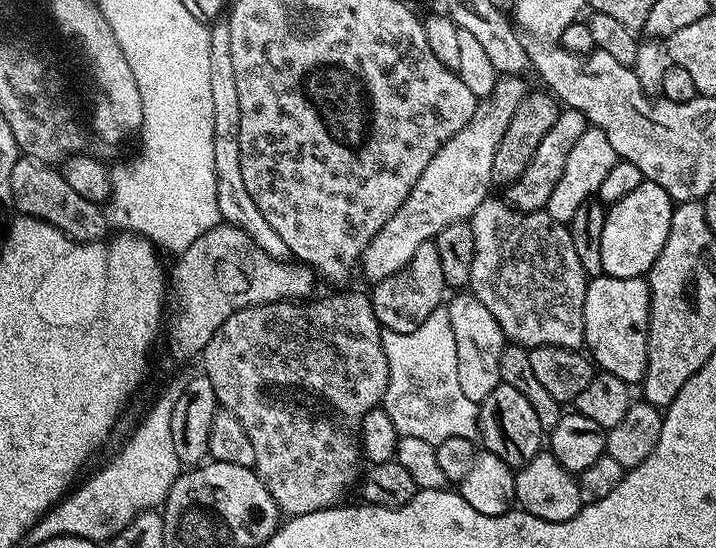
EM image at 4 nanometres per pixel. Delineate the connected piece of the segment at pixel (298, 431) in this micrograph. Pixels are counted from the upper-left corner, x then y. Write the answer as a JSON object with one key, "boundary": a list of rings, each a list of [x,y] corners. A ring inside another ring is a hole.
{"boundary":[[[340,290],[332,294],[336,296],[324,296],[321,300],[308,298],[303,302],[279,300],[277,304],[251,304],[249,308],[230,314],[230,318],[226,318],[222,326],[218,326],[214,338],[210,338],[210,342],[204,347],[202,353],[202,359],[204,359],[202,372],[210,378],[210,386],[214,386],[217,405],[234,414],[238,422],[242,422],[242,428],[246,430],[246,434],[250,434],[250,442],[254,445],[256,459],[254,470],[260,475],[260,480],[266,486],[266,490],[270,490],[281,513],[288,518],[310,514],[323,508],[334,508],[343,505],[349,499],[348,491],[351,488],[353,491],[357,487],[358,477],[362,472],[360,423],[366,413],[381,407],[386,394],[390,369],[387,365],[386,351],[383,350],[383,331],[376,320],[371,299],[365,293],[363,296],[360,292],[352,291]]]}

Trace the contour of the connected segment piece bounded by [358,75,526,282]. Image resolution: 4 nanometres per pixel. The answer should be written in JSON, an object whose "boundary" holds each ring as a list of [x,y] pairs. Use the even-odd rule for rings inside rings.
{"boundary":[[[501,75],[494,90],[490,90],[490,94],[477,103],[470,122],[466,122],[466,126],[462,126],[462,130],[458,130],[458,134],[454,134],[454,138],[450,138],[440,147],[438,154],[430,158],[426,170],[422,170],[422,178],[414,182],[414,190],[410,190],[406,202],[398,206],[394,218],[390,218],[390,222],[386,222],[386,226],[382,226],[382,230],[378,230],[378,234],[374,234],[371,242],[364,247],[364,255],[360,258],[358,268],[359,271],[364,271],[368,282],[390,278],[390,274],[402,270],[402,266],[406,266],[406,262],[414,258],[414,250],[418,250],[422,242],[435,240],[441,230],[450,226],[450,222],[467,221],[474,214],[474,210],[478,210],[478,206],[482,206],[482,202],[489,199],[488,187],[493,187],[494,184],[492,171],[494,154],[498,154],[498,142],[502,142],[502,134],[506,134],[506,126],[510,126],[514,110],[518,110],[526,95],[526,87],[524,88],[522,81],[520,76]]]}

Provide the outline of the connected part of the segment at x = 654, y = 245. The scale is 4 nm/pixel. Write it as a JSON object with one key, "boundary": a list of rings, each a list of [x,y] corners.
{"boundary":[[[646,179],[631,194],[626,194],[626,198],[607,205],[604,213],[606,226],[602,226],[602,270],[604,275],[614,278],[647,277],[658,254],[662,254],[662,246],[666,246],[666,234],[670,234],[673,207],[674,202],[670,198],[670,194],[666,194],[666,190],[662,190],[662,186]]]}

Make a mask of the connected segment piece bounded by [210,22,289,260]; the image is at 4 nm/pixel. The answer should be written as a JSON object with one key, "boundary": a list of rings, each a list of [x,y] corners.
{"boundary":[[[216,22],[210,28],[210,94],[214,101],[214,178],[218,182],[218,210],[221,221],[241,228],[266,254],[276,260],[289,255],[286,242],[262,218],[262,210],[254,206],[250,190],[242,178],[242,158],[238,146],[240,133],[240,111],[238,110],[238,82],[234,79],[234,64],[230,62],[230,30],[227,23]]]}

